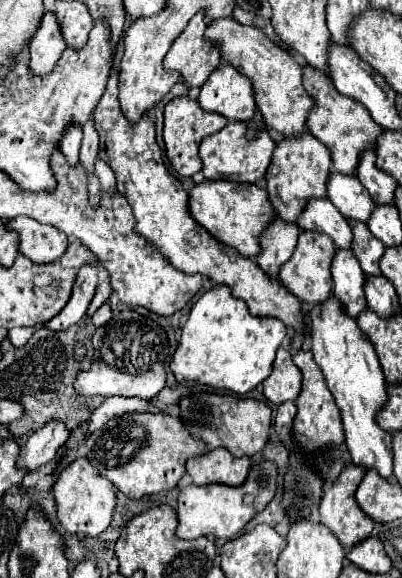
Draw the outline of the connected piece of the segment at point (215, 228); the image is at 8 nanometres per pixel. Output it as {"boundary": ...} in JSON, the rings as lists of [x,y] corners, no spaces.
{"boundary":[[[201,181],[201,183],[197,183],[189,191],[189,215],[203,229],[207,229],[209,235],[213,235],[217,241],[221,241],[227,247],[237,249],[241,255],[251,257],[251,259],[255,259],[255,255],[259,253],[259,235],[275,217],[273,205],[269,205],[269,197],[267,197],[265,189],[259,189],[257,185],[251,185],[251,183],[231,183],[231,181]]]}

